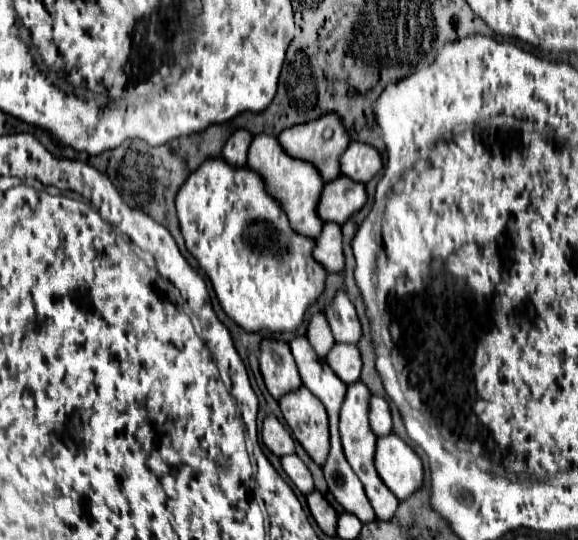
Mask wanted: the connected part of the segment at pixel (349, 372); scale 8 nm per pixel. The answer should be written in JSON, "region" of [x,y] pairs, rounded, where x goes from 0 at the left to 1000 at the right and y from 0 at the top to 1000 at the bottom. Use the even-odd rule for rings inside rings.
{"region":[[[580,637],[562,667],[597,711],[611,711],[625,700],[628,670],[625,670],[625,656],[621,656],[618,641],[611,641],[611,637]]]}

